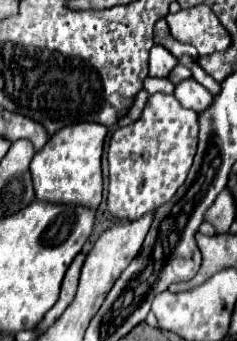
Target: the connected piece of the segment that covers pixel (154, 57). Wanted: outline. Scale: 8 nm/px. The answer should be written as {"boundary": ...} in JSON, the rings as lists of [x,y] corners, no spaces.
{"boundary":[[[153,46],[153,48],[151,48],[149,76],[167,78],[169,72],[171,72],[175,66],[177,66],[177,58],[169,56],[169,52],[165,52],[165,48],[161,48],[161,46]]]}

